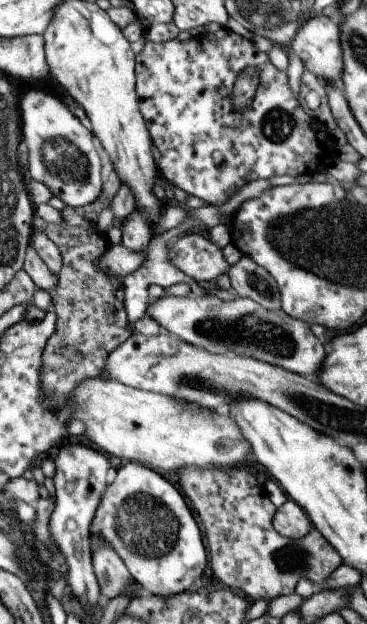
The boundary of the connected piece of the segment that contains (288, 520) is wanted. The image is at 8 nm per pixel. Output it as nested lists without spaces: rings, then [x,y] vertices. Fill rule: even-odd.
[[[291,500],[275,509],[271,525],[279,535],[292,540],[304,538],[312,528],[304,511]]]

